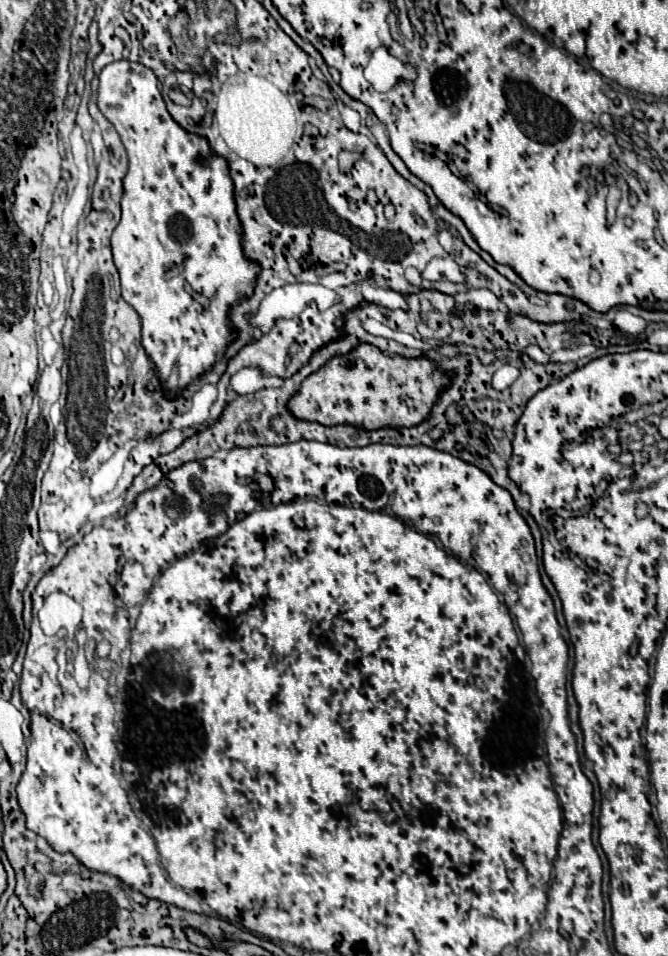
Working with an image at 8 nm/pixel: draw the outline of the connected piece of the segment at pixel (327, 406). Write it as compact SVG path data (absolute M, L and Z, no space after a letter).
M360 343L346 357L336 355L336 359L330 359L324 367L308 375L308 379L300 385L300 391L292 397L292 403L288 403L288 411L292 411L298 419L318 421L328 427L336 423L368 427L368 431L374 431L376 427L414 427L428 419L436 399L440 399L440 391L444 391L448 383L452 383L452 379L448 379L448 375L444 375L444 371L440 371L440 367L436 367L436 363L426 355L412 359L402 355L388 357L378 347L374 349L370 343Z

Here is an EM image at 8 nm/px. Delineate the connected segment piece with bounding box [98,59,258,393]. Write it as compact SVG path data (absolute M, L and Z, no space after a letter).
M114 61L110 65L106 65L100 73L100 85L98 85L98 109L102 111L102 115L116 127L116 131L122 137L122 143L128 151L128 159L130 159L130 169L124 177L124 197L122 197L122 221L118 223L118 227L112 233L112 253L114 253L114 263L120 271L120 283L122 283L122 297L138 311L138 315L142 317L142 345L148 353L148 357L152 359L152 363L156 365L156 371L164 383L164 389L172 387L172 383L176 383L178 389L174 389L176 393L180 393L190 381L194 381L200 373L212 369L214 365L214 355L218 351L224 351L226 345L236 337L236 333L230 329L228 325L228 309L236 303L240 303L244 297L248 297L254 289L256 283L256 275L258 275L258 267L256 263L250 263L244 255L242 255L242 245L240 245L240 237L242 237L242 229L236 217L236 205L234 205L234 187L232 187L232 179L228 175L228 163L218 157L212 155L208 141L186 133L166 111L160 87L158 87L158 77L154 75L152 69L144 67L142 63L132 63L132 61Z

